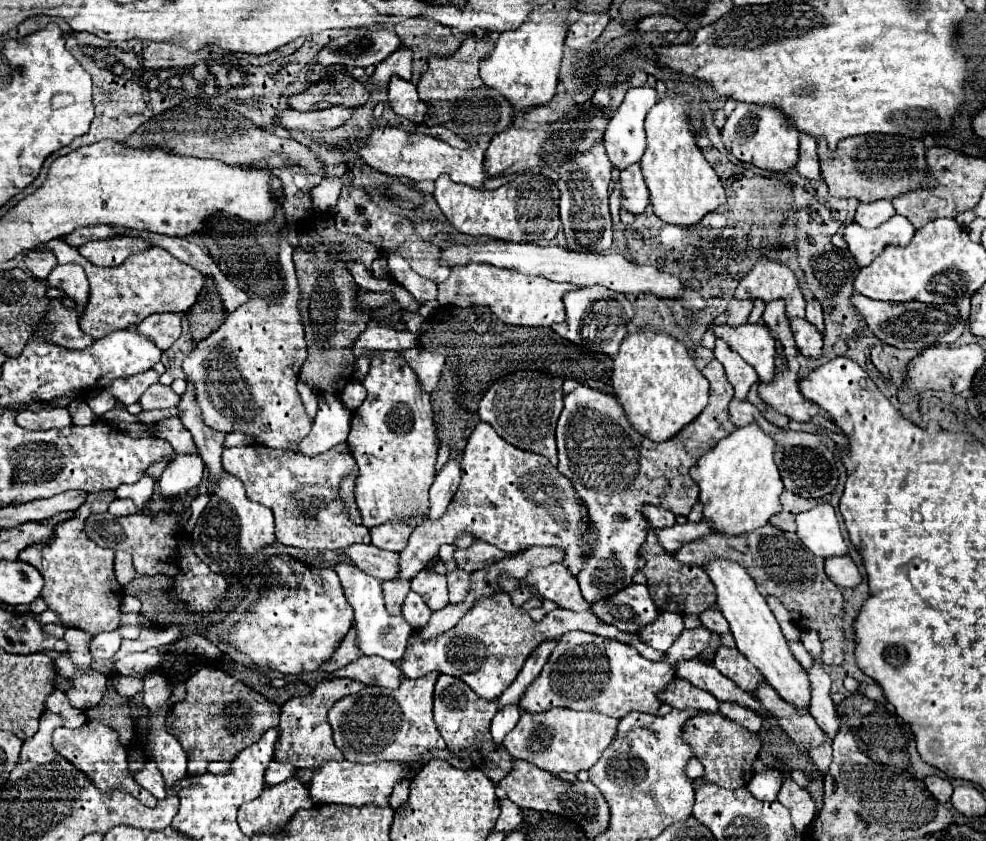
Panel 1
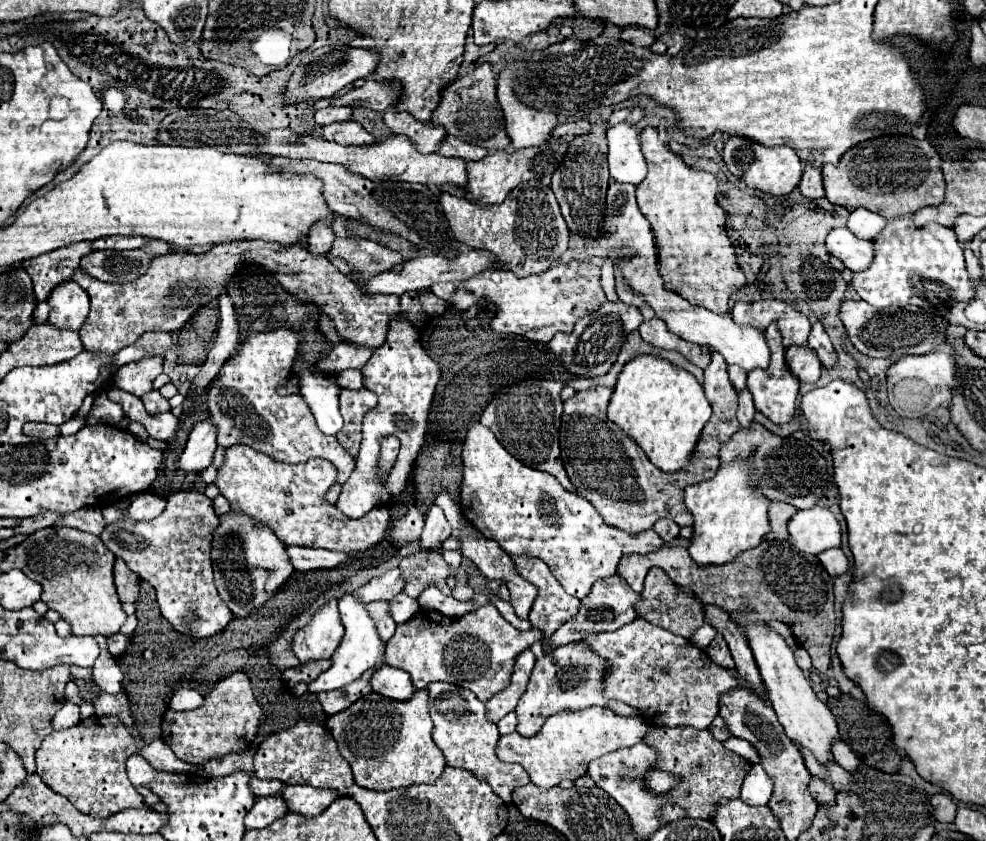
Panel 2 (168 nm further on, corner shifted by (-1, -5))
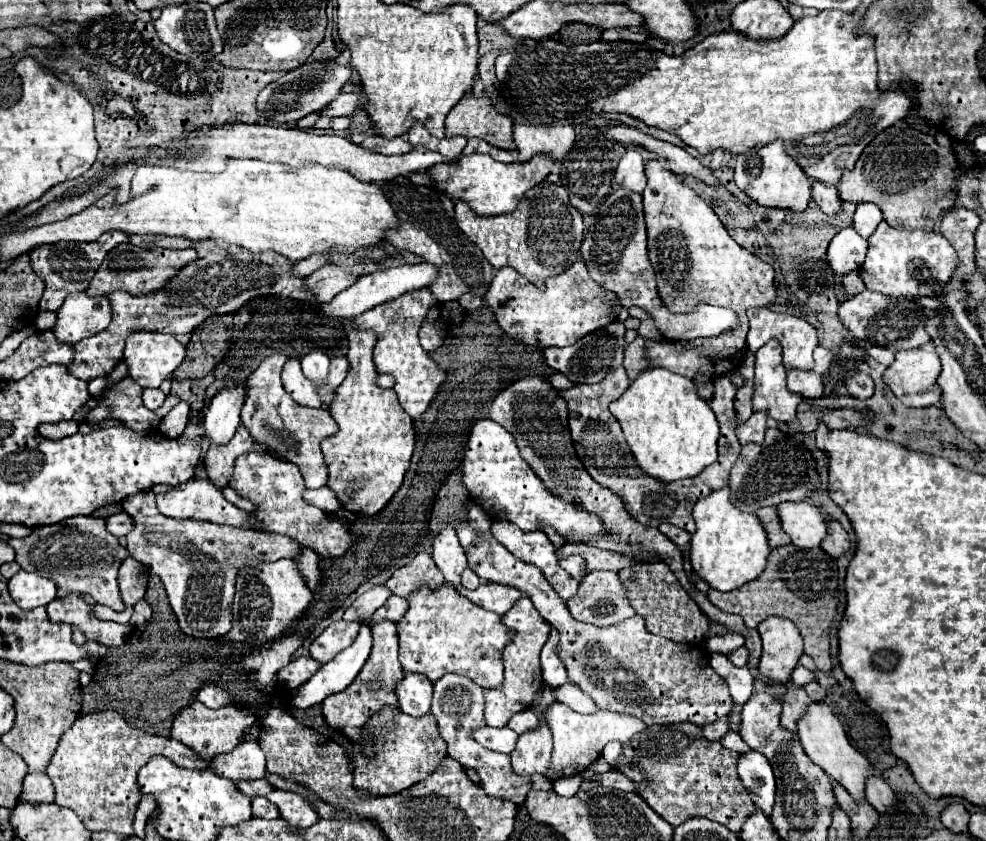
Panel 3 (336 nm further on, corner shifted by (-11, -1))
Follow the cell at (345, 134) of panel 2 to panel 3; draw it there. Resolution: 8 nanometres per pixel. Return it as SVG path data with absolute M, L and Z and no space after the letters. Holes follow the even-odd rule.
M366 136L364 142L360 142L362 148L372 150L372 152L380 152L380 154L404 154L412 148L410 142L406 142L404 138L384 138L384 136Z

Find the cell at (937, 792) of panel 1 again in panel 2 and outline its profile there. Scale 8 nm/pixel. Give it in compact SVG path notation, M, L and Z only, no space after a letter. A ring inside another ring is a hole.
M946 794L932 796L932 810L938 822L952 822L956 818L956 802Z

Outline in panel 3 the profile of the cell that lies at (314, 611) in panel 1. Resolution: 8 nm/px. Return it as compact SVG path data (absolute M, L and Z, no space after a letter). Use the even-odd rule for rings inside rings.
M338 620L334 624L330 624L320 636L314 638L314 642L310 644L310 656L322 664L326 664L328 660L332 660L338 652L342 652L344 648L348 648L352 644L352 640L358 634L360 624L358 622L344 622Z

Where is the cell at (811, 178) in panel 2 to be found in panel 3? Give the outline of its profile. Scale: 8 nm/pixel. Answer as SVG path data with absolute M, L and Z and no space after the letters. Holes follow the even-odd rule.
M814 180L814 184L812 184L812 198L830 216L840 210L838 188L834 184L820 184L820 180Z

